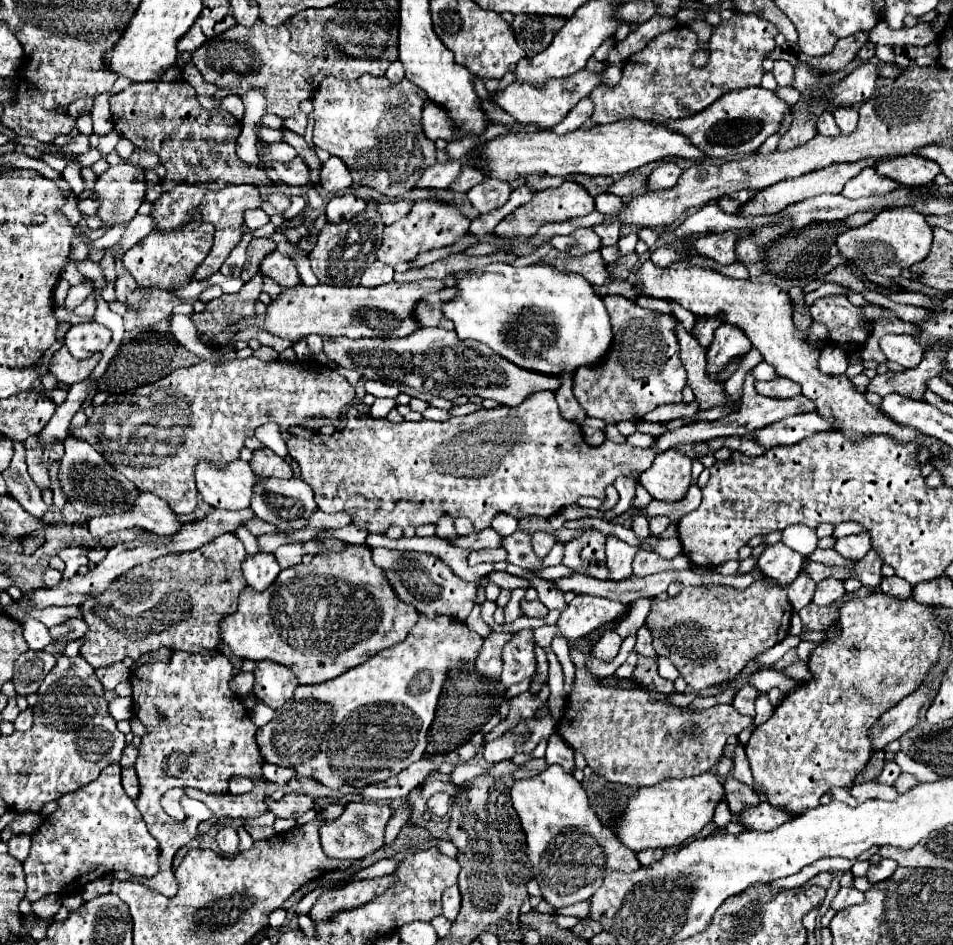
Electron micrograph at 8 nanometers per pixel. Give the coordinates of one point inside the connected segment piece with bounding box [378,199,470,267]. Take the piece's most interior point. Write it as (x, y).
(431, 224)

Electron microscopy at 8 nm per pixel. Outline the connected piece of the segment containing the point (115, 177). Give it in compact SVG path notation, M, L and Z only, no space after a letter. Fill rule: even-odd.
M130 163L114 165L96 179L94 191L100 201L98 217L104 225L130 221L146 195L144 169Z

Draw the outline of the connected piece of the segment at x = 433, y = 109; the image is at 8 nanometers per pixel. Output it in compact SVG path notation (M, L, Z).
M432 101L424 105L422 125L426 137L430 137L432 141L436 141L438 137L446 141L454 141L454 129L450 129L450 117L446 117L446 113L442 113L442 109L438 109Z

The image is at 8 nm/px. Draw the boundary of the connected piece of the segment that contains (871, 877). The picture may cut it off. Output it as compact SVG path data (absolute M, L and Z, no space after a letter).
M882 859L878 865L870 865L870 869L868 869L868 881L874 885L874 883L878 883L878 881L884 881L884 879L888 879L894 871L896 871L896 863L892 861L892 859Z

